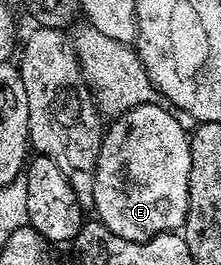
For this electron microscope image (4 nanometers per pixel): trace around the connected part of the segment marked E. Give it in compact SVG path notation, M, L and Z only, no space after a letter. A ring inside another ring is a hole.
M163 103L143 104L115 117L104 133L100 157L96 163L94 212L100 223L127 240L149 240L163 232L183 229L188 213L192 145L189 133L184 133L183 126L171 114ZM142 154L156 154L150 156L156 160L156 164L150 168L152 172L142 176L146 180L144 186L138 186L134 184L132 172L130 176L124 176L124 168L132 170L134 162Z

